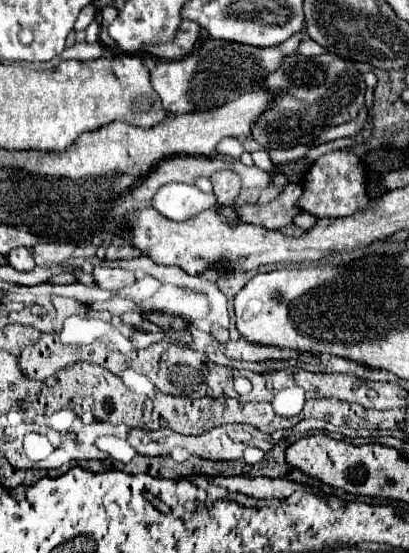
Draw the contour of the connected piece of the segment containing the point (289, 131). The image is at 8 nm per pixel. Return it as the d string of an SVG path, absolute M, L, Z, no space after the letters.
M337 54L289 56L277 72L265 78L265 86L269 90L289 90L289 96L279 98L275 106L267 110L255 124L253 138L265 146L265 150L307 144L325 128L353 120L365 106L365 82L361 72L351 60L339 58Z

